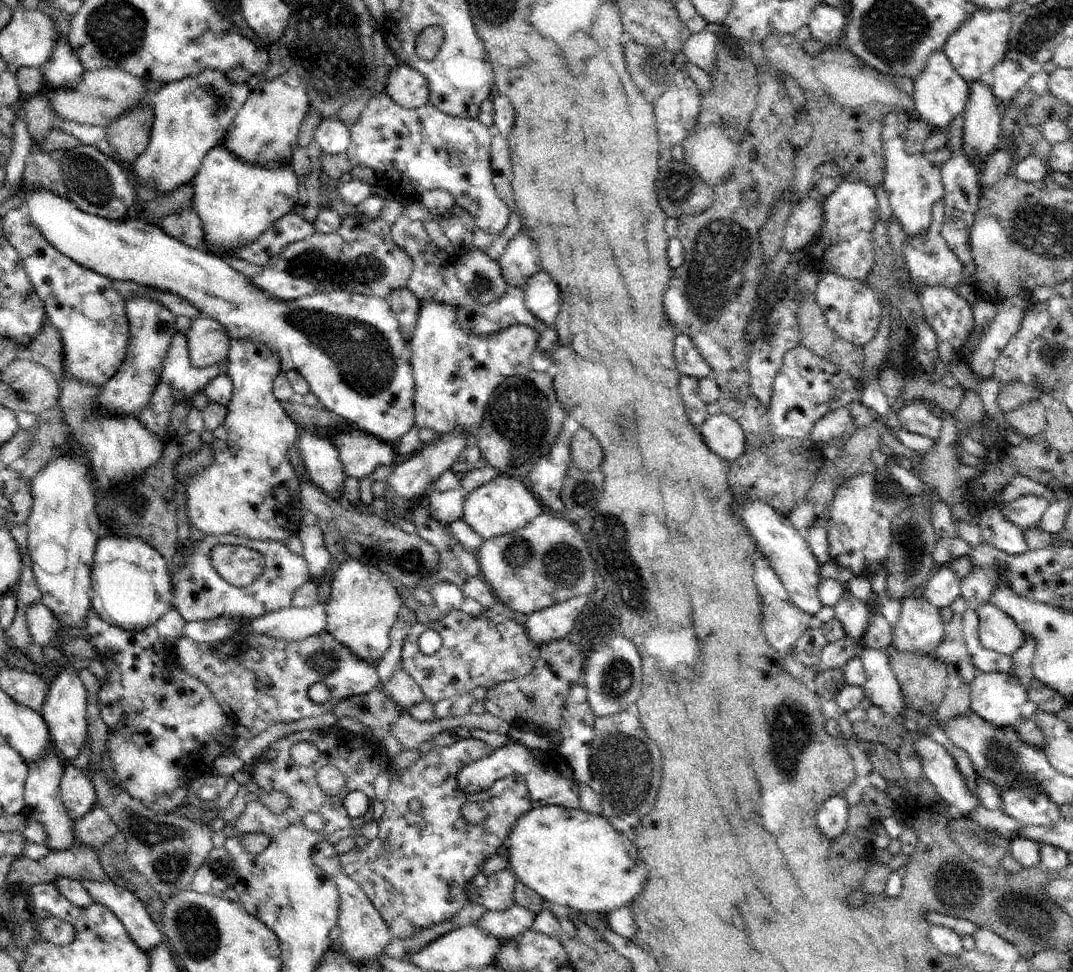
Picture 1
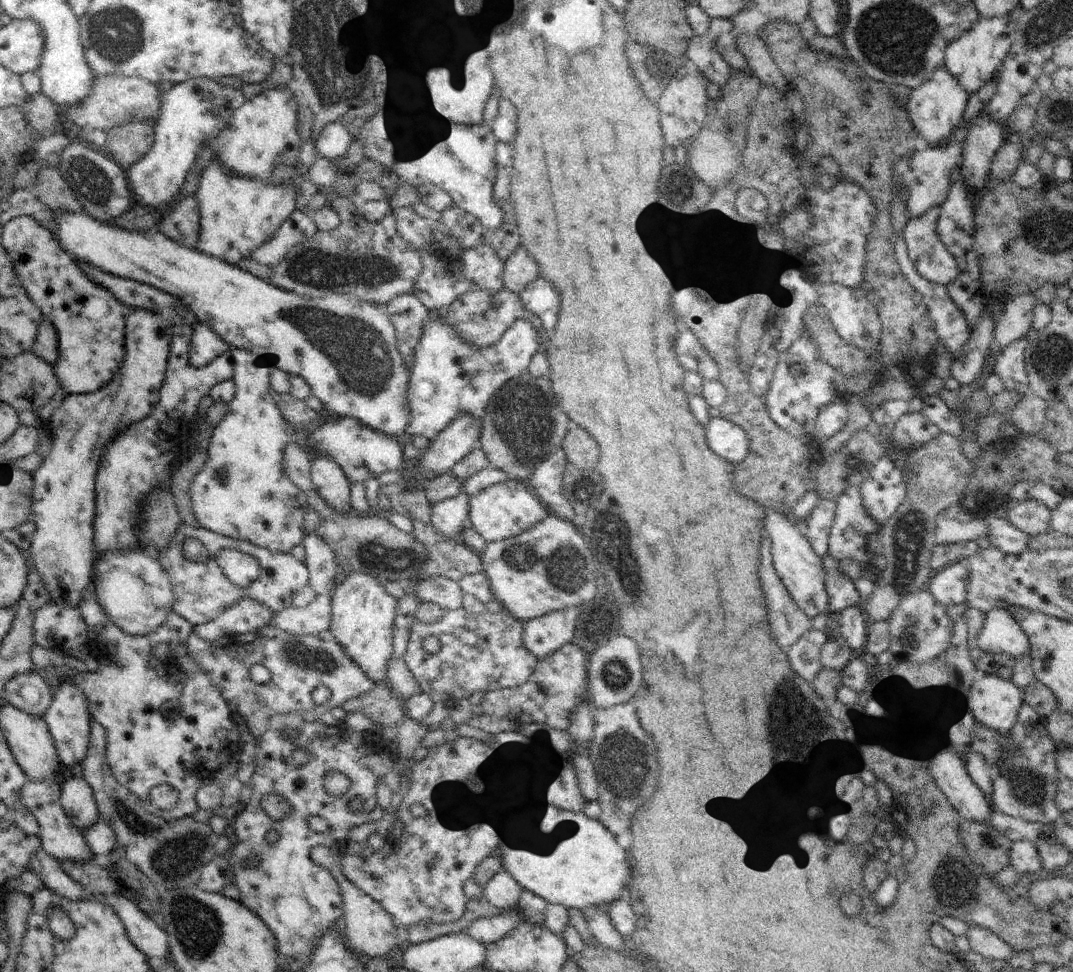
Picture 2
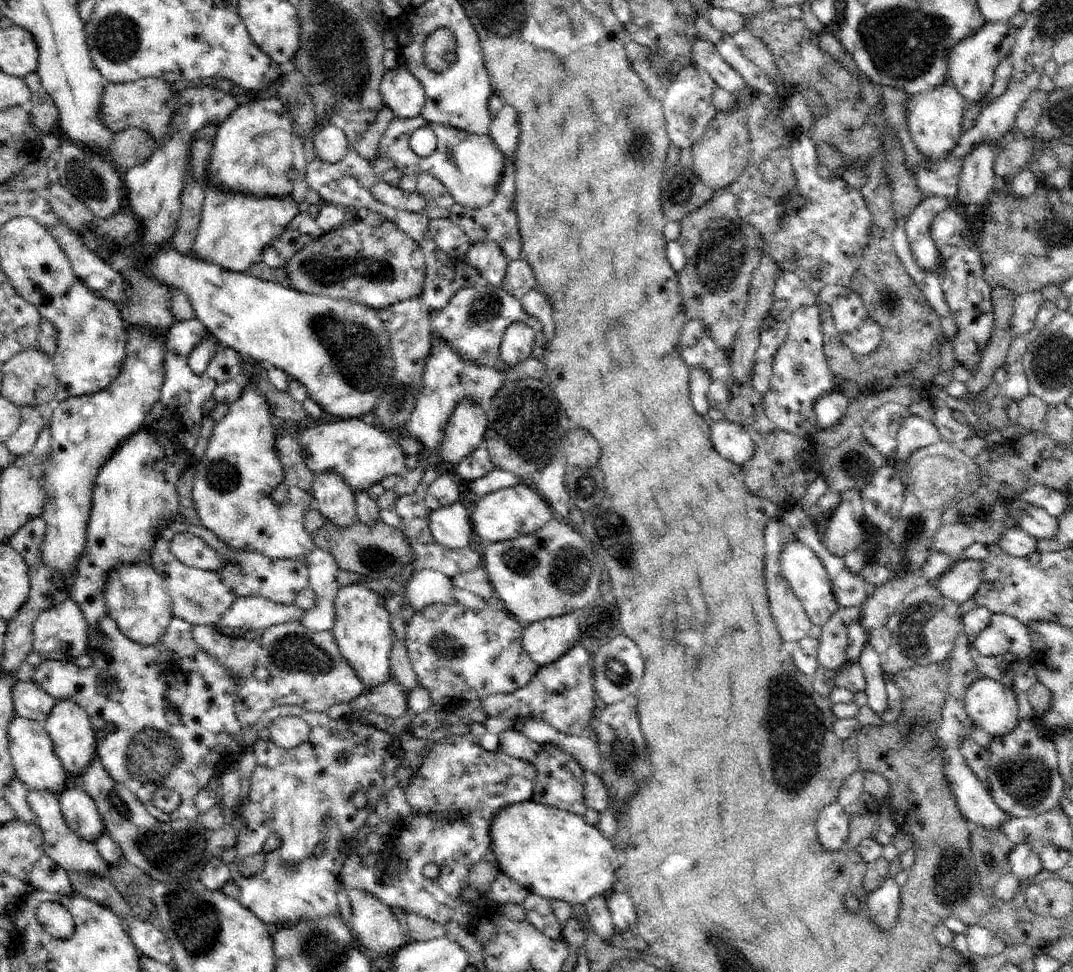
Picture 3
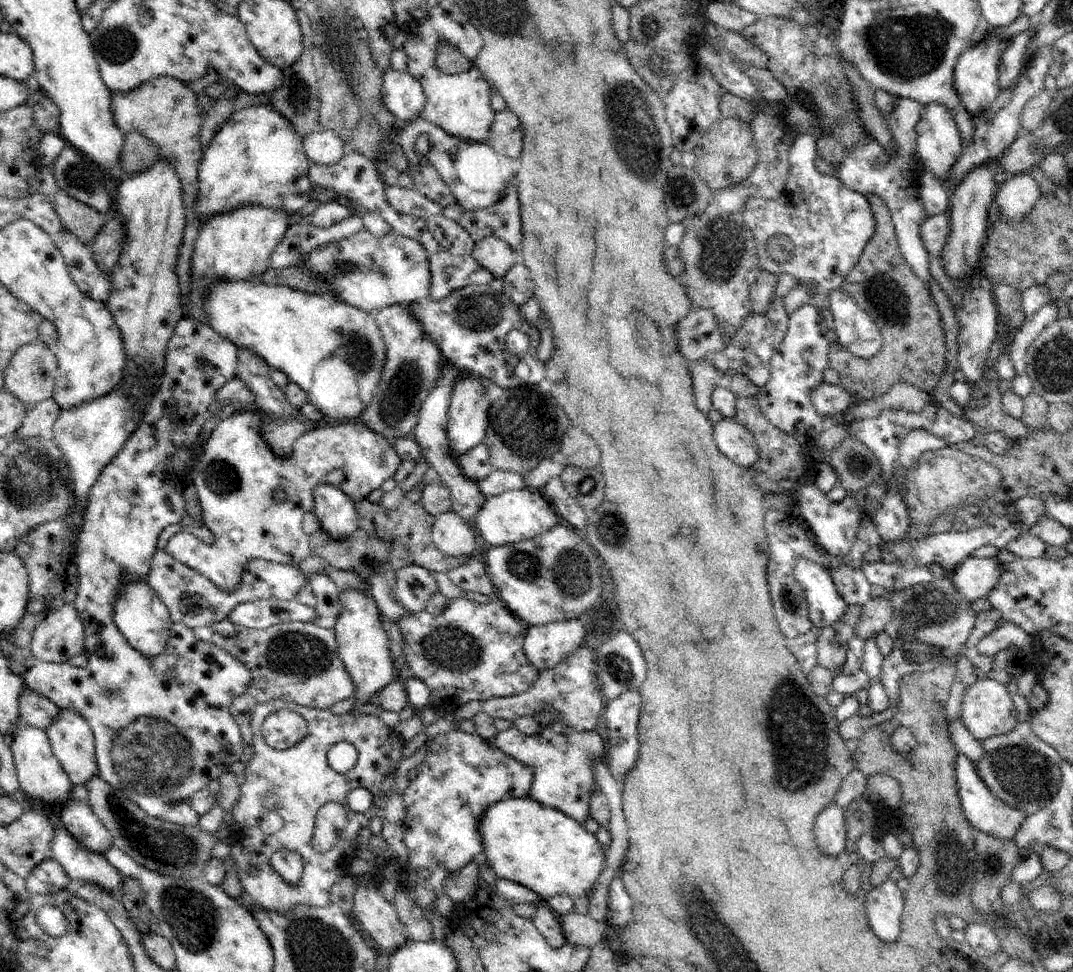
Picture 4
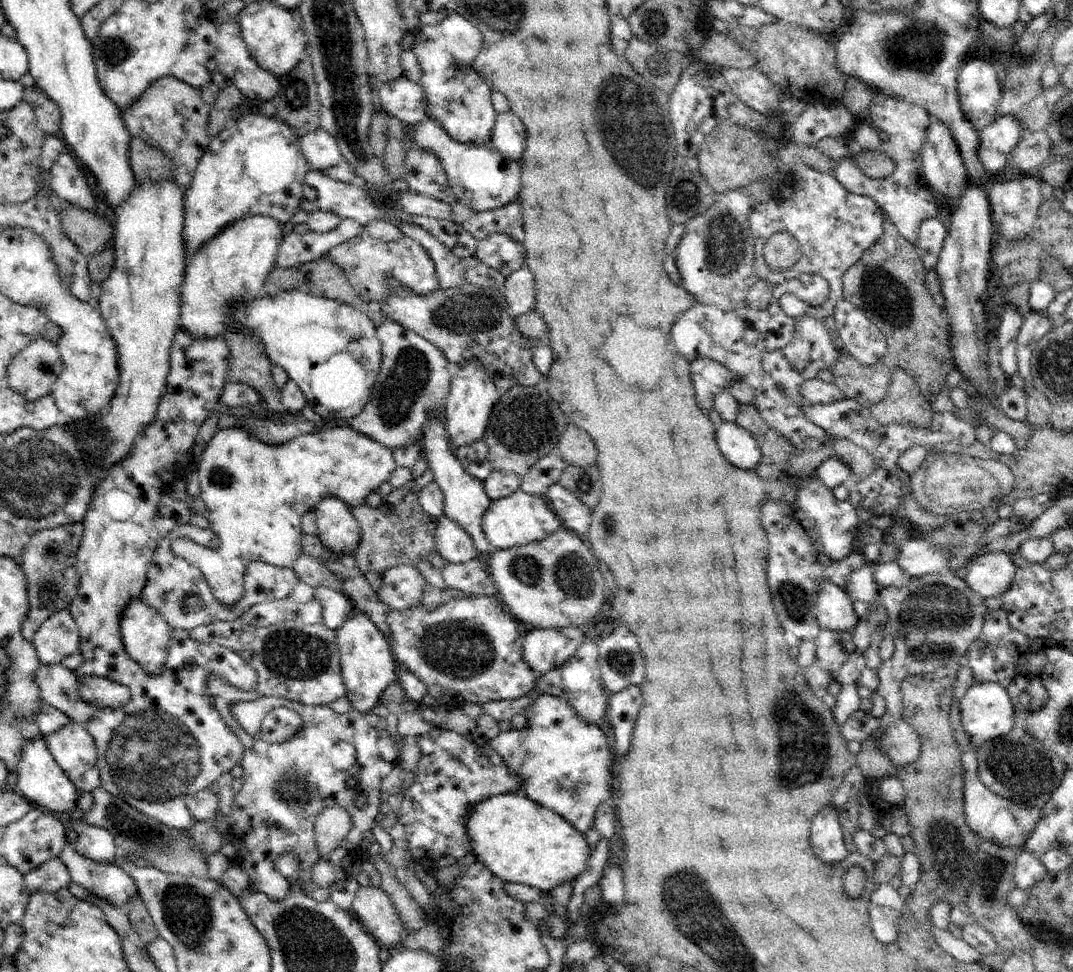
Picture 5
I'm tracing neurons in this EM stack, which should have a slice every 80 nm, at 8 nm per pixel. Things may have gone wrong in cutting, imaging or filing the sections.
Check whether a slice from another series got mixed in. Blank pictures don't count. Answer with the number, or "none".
none

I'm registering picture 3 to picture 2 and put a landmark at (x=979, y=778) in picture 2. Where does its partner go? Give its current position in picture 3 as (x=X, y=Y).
(x=979, y=778)

